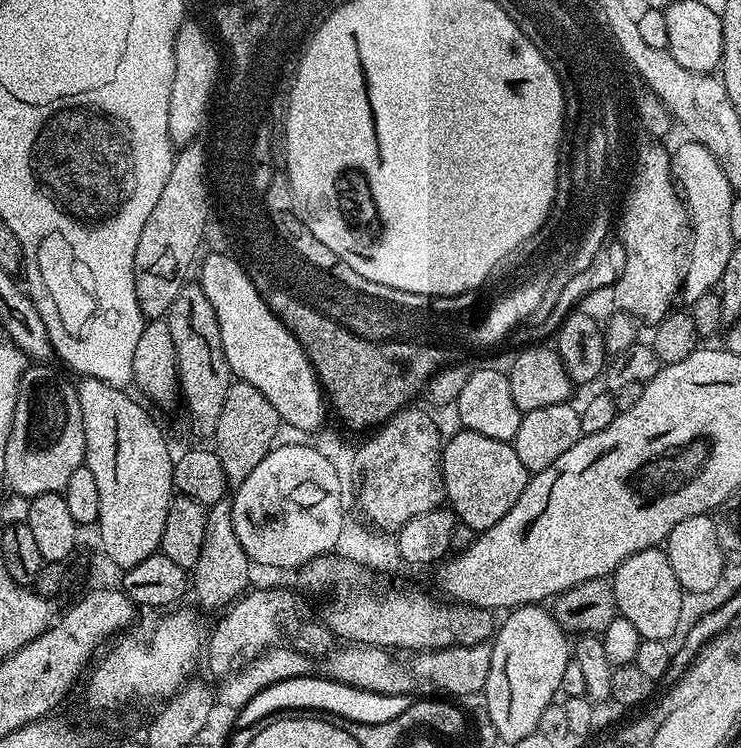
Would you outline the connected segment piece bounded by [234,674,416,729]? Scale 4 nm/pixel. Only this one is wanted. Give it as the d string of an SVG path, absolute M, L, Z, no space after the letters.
M309 674L298 678L284 679L260 691L236 713L236 728L246 728L270 714L277 714L286 709L300 709L305 712L316 710L318 714L325 714L337 719L348 718L354 722L365 722L366 725L377 725L388 722L398 717L403 711L408 710L415 700L413 693L402 695L378 694L377 691L366 691L360 687L340 683L320 674Z

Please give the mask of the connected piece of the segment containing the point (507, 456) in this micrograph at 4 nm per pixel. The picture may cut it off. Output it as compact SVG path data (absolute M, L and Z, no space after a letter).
M460 430L457 436L447 437L442 448L440 469L444 471L444 495L447 503L459 523L470 526L473 533L484 532L502 514L518 502L522 490L528 484L530 474L522 462L518 462L518 454L506 440L486 438L486 434L478 434Z

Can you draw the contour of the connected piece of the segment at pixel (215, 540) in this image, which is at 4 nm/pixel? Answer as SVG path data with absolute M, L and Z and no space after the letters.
M225 498L212 504L205 516L205 535L202 537L198 562L192 569L190 586L202 607L219 611L239 599L249 589L252 563L234 533L231 499Z

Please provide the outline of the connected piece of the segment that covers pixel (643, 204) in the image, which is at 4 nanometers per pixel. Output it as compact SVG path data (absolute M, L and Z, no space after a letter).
M648 142L644 149L636 156L636 173L632 176L632 185L627 185L626 195L622 200L622 207L619 209L618 218L620 216L620 240L624 243L624 269L619 269L618 275L615 277L614 283L611 285L610 292L612 292L612 300L617 304L616 308L621 313L631 316L636 322L642 322L645 320L648 326L654 326L662 319L662 317L668 315L673 311L674 305L677 303L682 287L682 249L685 247L686 241L690 236L690 225L688 223L688 210L684 206L681 193L678 191L678 185L672 175L672 158L669 149L664 149L660 142Z

